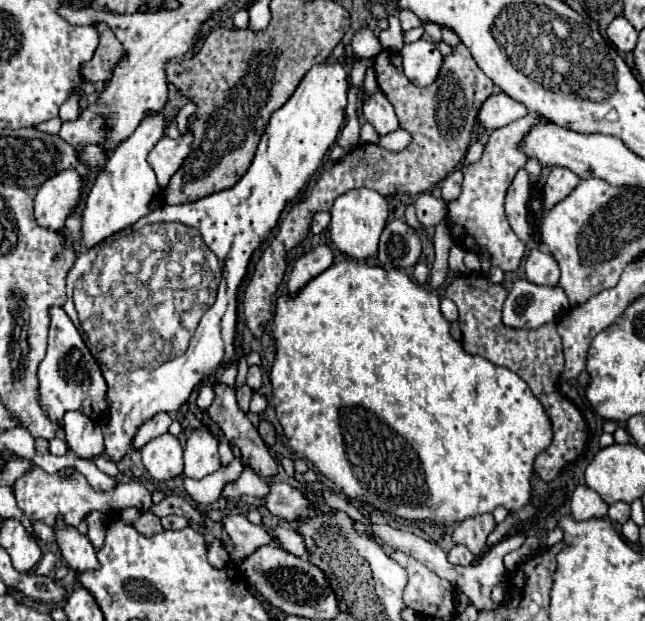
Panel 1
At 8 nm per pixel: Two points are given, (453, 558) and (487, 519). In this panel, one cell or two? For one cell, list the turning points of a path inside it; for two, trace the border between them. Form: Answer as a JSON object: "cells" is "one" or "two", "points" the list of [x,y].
{"cells":"two","points":[[455,544],[461,544],[466,546],[466,548],[468,548],[468,550],[471,550],[478,558]]}

